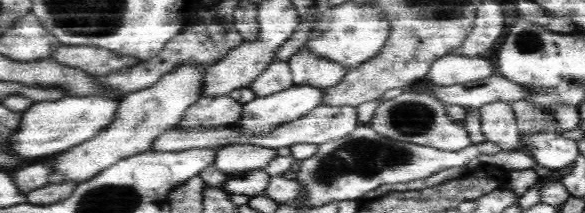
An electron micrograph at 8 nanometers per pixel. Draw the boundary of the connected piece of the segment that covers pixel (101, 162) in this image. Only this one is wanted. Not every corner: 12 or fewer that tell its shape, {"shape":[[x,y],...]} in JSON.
{"shape":[[179,63],[123,96],[100,134],[53,166],[90,181],[152,151],[205,89],[199,63]]}

